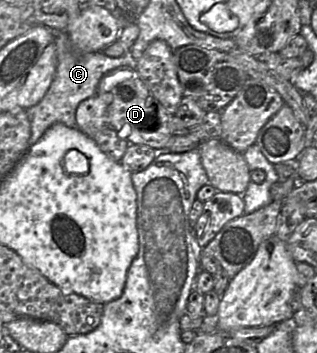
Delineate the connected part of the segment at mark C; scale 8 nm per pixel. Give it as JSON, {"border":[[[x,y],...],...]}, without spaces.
{"border":[[[51,31],[56,45],[56,73],[42,100],[26,110],[31,127],[30,147],[37,143],[45,131],[55,123],[62,123],[69,128],[76,128],[75,114],[79,103],[96,95],[101,79],[118,68],[135,69],[136,64],[136,60],[129,52],[118,58],[108,57],[102,52],[79,53],[72,48],[66,31]]]}

